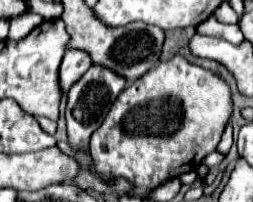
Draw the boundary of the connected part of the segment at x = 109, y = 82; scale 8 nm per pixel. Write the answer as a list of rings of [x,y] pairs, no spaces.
[[[91,66],[87,70],[87,74],[81,78],[81,82],[77,82],[77,86],[73,86],[73,90],[69,90],[65,118],[67,118],[67,134],[69,134],[71,146],[81,148],[81,150],[87,148],[91,134],[97,130],[97,126],[101,126],[101,122],[105,120],[107,112],[111,110],[115,98],[125,88],[125,84],[127,84],[125,78],[113,74],[111,70],[101,70],[97,66]]]

